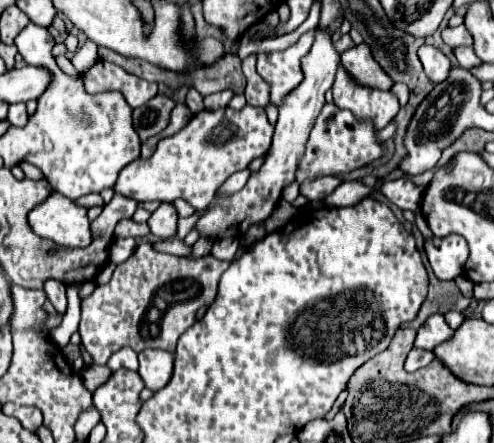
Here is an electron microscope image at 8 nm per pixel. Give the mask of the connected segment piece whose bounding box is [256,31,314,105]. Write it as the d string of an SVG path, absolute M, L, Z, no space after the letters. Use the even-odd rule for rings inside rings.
M308 31L300 37L300 41L286 51L274 51L274 53L260 53L258 55L258 75L272 83L272 97L274 103L280 105L282 97L288 93L288 89L296 87L302 81L302 69L300 59L310 51L314 41L314 31Z

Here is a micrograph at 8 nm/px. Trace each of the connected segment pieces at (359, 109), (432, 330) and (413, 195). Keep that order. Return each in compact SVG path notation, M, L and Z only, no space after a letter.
M342 65L336 73L332 93L336 107L348 109L358 121L372 121L376 129L384 129L400 109L390 91L378 91L354 83Z
M434 313L426 319L426 323L418 329L414 347L416 349L434 349L438 343L446 341L448 337L452 337L452 329L448 327L448 323L444 321L444 317L440 313Z
M396 179L396 181L386 181L380 185L378 189L386 199L390 199L390 203L394 203L400 209L408 209L408 211L418 211L420 207L420 199L422 199L422 191L424 187L416 187L410 179Z

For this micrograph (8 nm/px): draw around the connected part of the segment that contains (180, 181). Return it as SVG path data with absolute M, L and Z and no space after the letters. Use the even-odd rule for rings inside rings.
M230 107L218 109L218 111L200 111L194 115L186 127L182 127L178 133L164 137L158 141L158 147L150 159L136 159L132 165L124 167L120 171L113 187L118 194L124 195L144 203L144 201L174 201L184 199L188 201L196 211L204 211L214 197L214 191L236 171L242 171L250 165L252 159L262 157L270 149L274 127L268 123L266 113L262 107L250 107L236 111Z

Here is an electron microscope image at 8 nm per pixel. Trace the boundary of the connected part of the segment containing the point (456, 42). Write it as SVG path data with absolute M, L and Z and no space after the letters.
M464 25L446 27L442 31L442 39L452 49L456 49L456 47L472 47L472 35L468 33L468 29Z

